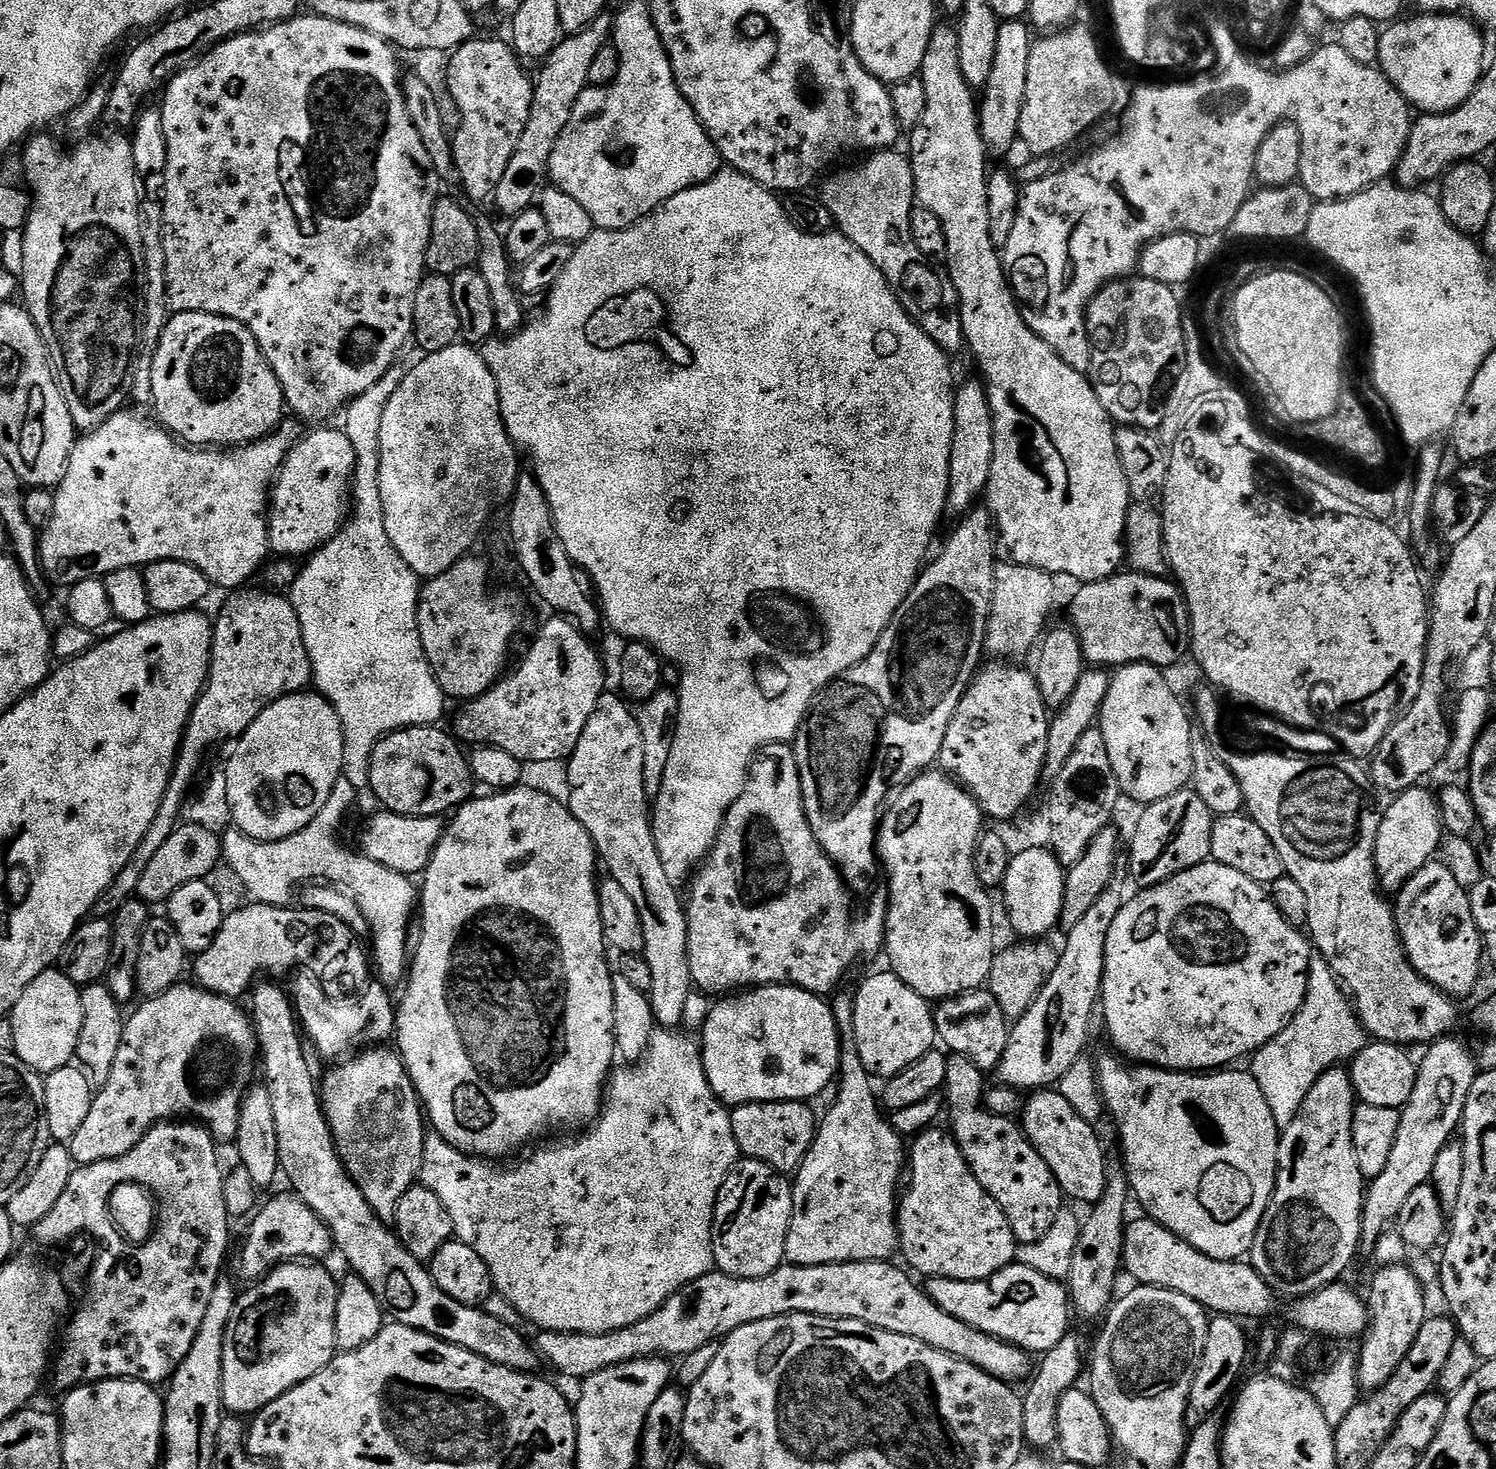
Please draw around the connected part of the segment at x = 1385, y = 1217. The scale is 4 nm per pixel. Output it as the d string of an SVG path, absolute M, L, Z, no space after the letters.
M1441 1038L1427 1045L1424 1057L1419 1057L1416 1069L1414 1094L1410 1094L1408 1103L1400 1109L1398 1138L1394 1138L1394 1150L1390 1150L1390 1162L1386 1170L1378 1174L1367 1185L1364 1194L1364 1213L1360 1242L1365 1249L1372 1250L1388 1224L1397 1219L1406 1206L1406 1198L1418 1190L1418 1186L1429 1183L1434 1170L1434 1161L1442 1154L1442 1146L1457 1135L1461 1127L1466 1098L1470 1086L1474 1086L1478 1075L1478 1065L1473 1049L1468 1049L1460 1040Z

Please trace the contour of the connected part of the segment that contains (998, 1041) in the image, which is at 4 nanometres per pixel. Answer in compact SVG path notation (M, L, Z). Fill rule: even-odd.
M987 990L965 992L963 996L955 996L953 1000L939 1001L934 1008L934 1019L939 1043L941 1045L944 1043L943 1047L949 1053L970 1058L970 1062L974 1062L974 1066L978 1066L985 1074L991 1073L1002 1061L1002 1054L1006 1051L1010 1021L1008 1015L1002 1010L1002 1006L998 1006L998 998L994 998L992 992Z

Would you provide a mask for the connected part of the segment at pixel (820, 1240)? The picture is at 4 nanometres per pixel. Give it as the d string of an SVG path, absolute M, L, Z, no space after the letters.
M851 991L843 992L831 1001L834 1022L840 1031L838 1102L834 1102L834 1106L819 1121L816 1140L794 1173L794 1210L784 1251L784 1259L789 1264L818 1266L859 1260L891 1261L895 1257L892 1255L897 1255L900 1247L898 1189L906 1172L906 1144L892 1127L891 1119L882 1111L877 1093L876 1096L872 1093L874 1077L866 1070L866 1066L862 1066L862 1054L858 1054L854 1034L856 998Z

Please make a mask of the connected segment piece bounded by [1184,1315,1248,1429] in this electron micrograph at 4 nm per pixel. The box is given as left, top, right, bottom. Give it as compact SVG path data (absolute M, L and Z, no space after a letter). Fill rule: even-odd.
M1213 1315L1209 1319L1206 1350L1202 1354L1202 1362L1198 1366L1194 1386L1190 1386L1188 1409L1184 1415L1184 1423L1189 1429L1197 1428L1202 1422L1206 1422L1206 1418L1217 1415L1219 1408L1216 1407L1227 1398L1228 1391L1230 1396L1237 1387L1236 1379L1239 1378L1240 1371L1248 1360L1248 1336L1244 1333L1243 1326L1245 1327L1239 1319L1231 1316Z

